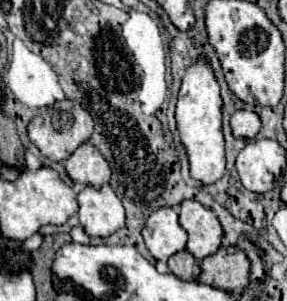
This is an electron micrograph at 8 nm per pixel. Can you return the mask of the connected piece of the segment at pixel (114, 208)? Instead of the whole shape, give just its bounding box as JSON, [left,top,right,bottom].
[78,185,124,239]

